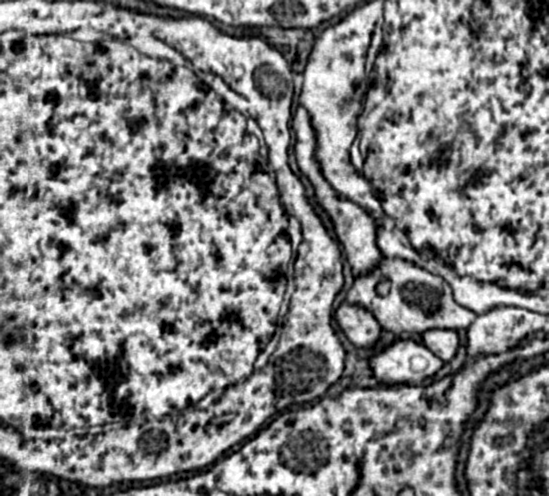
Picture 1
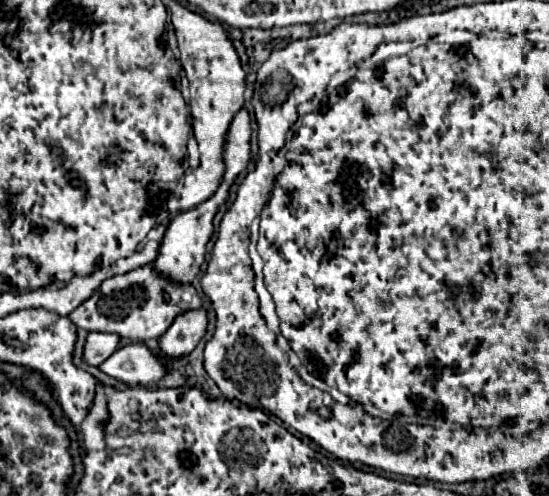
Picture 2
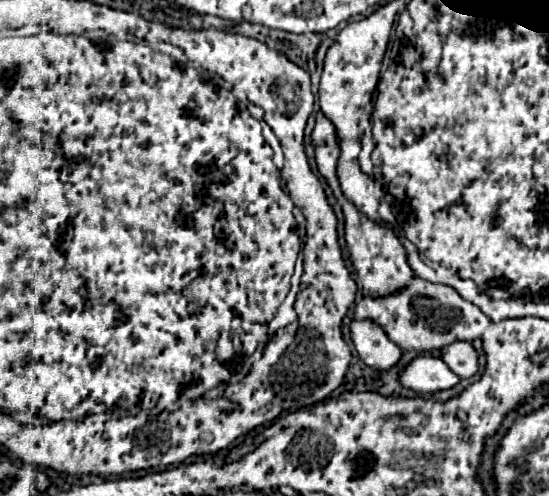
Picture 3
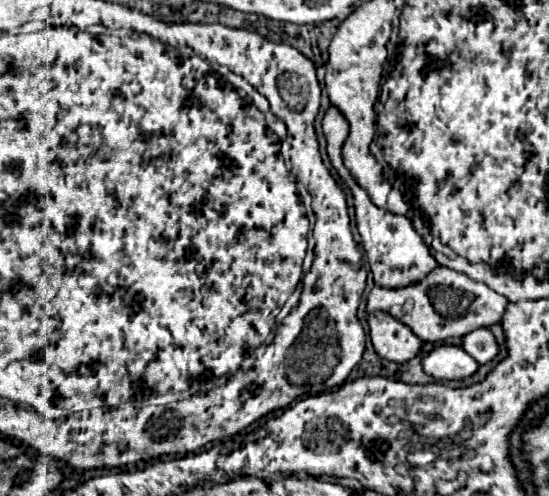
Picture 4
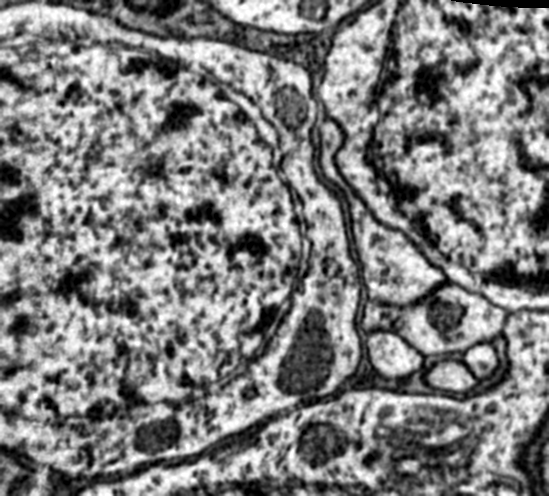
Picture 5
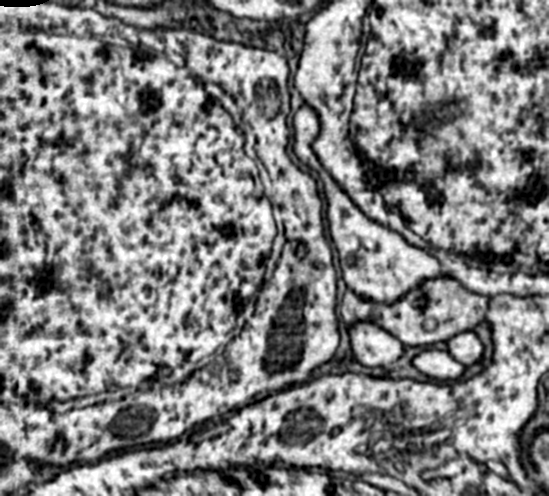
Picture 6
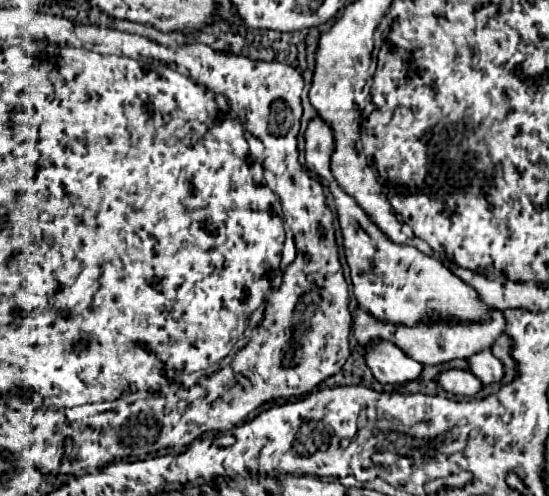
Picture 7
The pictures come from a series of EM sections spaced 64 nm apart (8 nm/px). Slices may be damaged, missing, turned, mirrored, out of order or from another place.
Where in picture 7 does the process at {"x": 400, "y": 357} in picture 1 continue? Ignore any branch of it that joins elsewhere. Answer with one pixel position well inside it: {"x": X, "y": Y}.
{"x": 461, "y": 383}

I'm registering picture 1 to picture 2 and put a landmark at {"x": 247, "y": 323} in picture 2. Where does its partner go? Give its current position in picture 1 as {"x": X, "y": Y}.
{"x": 301, "y": 323}

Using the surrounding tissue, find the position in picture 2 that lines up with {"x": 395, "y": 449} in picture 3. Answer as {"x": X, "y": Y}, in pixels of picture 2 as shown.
{"x": 155, "y": 444}

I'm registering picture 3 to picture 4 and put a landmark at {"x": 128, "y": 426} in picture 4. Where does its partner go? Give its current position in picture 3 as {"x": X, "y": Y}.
{"x": 113, "y": 433}

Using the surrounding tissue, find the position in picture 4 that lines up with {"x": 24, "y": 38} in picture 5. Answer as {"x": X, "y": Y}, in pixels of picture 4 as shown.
{"x": 29, "y": 27}

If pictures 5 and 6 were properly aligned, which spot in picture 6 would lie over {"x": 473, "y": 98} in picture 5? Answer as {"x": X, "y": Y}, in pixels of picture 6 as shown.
{"x": 447, "y": 83}

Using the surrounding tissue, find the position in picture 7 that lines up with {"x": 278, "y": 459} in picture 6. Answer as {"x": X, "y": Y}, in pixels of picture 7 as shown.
{"x": 287, "y": 472}

